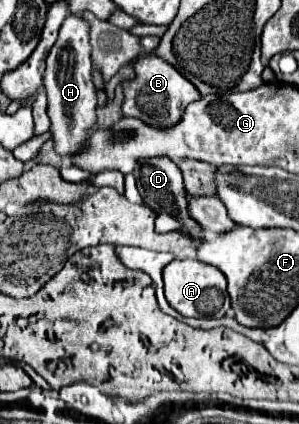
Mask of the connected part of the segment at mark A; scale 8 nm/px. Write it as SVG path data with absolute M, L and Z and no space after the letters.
M174 259L164 269L164 295L168 303L182 313L184 317L212 317L222 315L228 311L228 291L226 291L226 277L220 269L206 265L196 259Z

